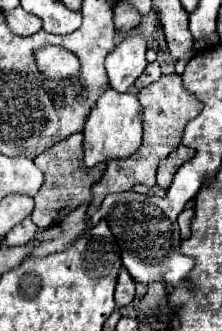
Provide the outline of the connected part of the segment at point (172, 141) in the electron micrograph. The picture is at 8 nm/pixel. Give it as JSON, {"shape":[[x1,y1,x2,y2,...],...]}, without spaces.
{"shape":[[178,74,162,76,154,84,142,88,138,92,138,100,140,100,142,112,144,112,144,140,142,140,142,146,132,156,128,156,126,160,110,160,108,162,108,168,106,168,104,176,92,186,94,198,88,206,88,216,92,216,100,208,102,200,112,192,130,190,134,184,154,186,156,184,158,162,164,160,168,154,172,154,180,146,186,122,196,118,198,112,202,110,202,102,192,92,186,92,186,88,182,84,182,76,178,76]]}

